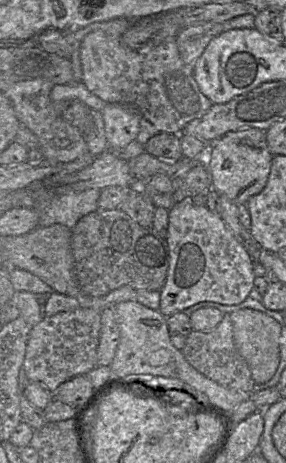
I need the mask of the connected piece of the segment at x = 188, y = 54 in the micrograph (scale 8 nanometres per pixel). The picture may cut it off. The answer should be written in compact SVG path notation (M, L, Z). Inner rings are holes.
M206 22L182 28L176 36L180 56L191 69L209 42L224 32L223 23Z

